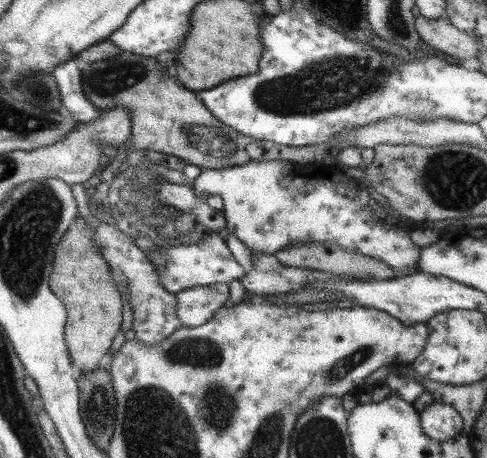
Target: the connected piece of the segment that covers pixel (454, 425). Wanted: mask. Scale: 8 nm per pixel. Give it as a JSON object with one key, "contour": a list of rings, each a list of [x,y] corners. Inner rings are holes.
{"contour":[[[433,401],[418,412],[422,433],[433,442],[445,442],[461,434],[462,420],[449,404]]]}

